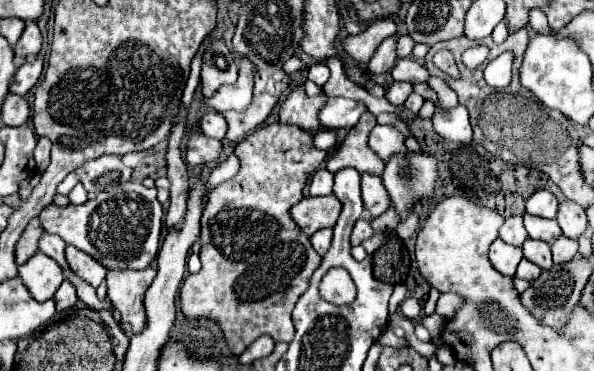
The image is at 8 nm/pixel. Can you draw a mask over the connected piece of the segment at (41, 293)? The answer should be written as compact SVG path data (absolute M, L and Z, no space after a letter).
M36 251L24 265L18 267L18 275L36 301L52 299L64 279L58 263L40 251Z

